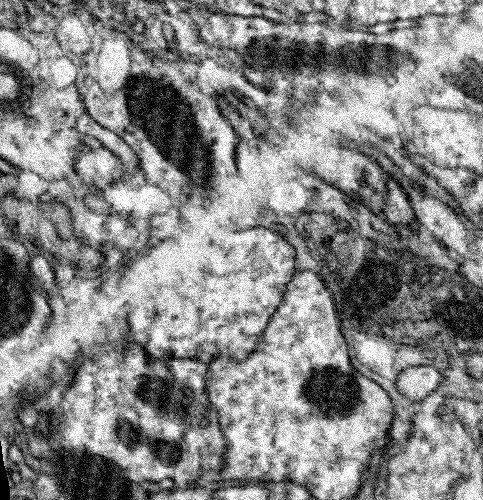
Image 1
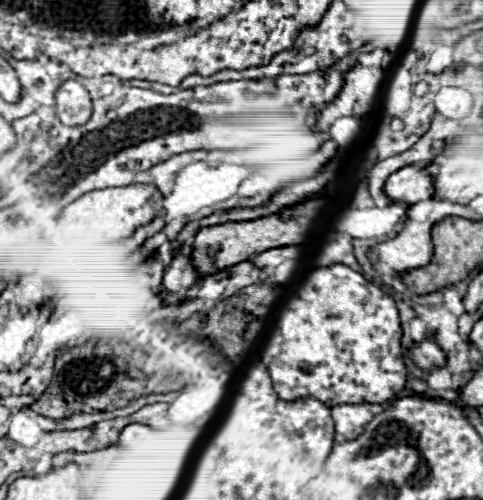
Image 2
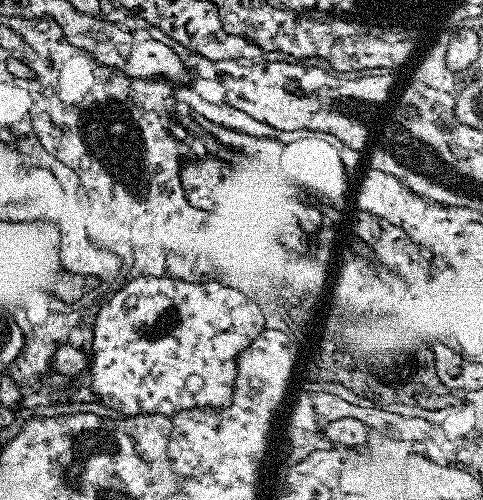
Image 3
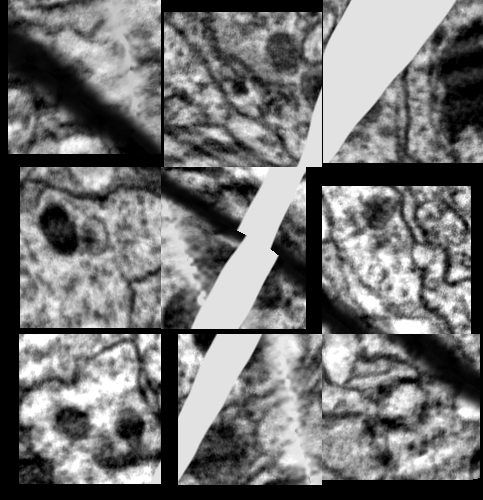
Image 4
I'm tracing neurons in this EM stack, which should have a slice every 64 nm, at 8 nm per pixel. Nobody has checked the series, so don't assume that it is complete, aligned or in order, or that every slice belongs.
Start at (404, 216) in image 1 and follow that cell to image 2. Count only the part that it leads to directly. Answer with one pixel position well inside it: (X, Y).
(181, 274)

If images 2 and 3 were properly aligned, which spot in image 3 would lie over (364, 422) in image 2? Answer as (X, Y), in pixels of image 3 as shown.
(135, 435)

